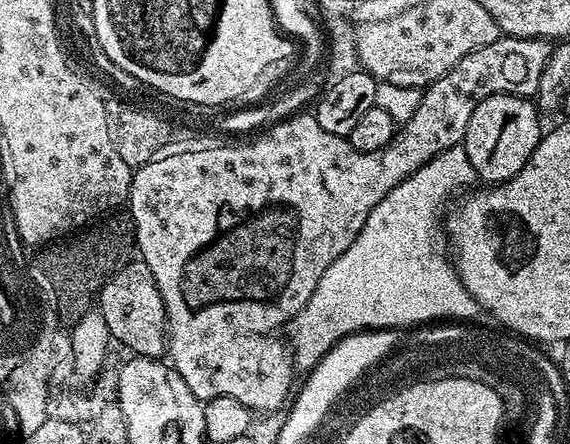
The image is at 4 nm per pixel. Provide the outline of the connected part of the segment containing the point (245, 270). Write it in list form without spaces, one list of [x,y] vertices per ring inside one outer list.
[[[501,36],[497,40],[493,40],[493,44],[485,44],[485,48],[477,48],[477,52],[469,52],[469,56],[465,56],[461,60],[457,60],[457,64],[449,72],[445,72],[445,76],[441,76],[441,80],[432,82],[430,86],[423,90],[421,96],[421,104],[417,106],[417,112],[413,112],[413,116],[405,123],[402,123],[401,128],[396,129],[395,138],[386,146],[384,150],[377,152],[357,152],[351,147],[346,137],[342,134],[334,134],[333,132],[325,132],[321,128],[318,117],[314,113],[299,112],[294,117],[284,119],[282,122],[277,122],[275,125],[269,125],[258,136],[252,137],[252,142],[243,142],[240,146],[229,146],[230,144],[222,144],[219,147],[211,148],[209,151],[203,152],[168,152],[160,157],[153,159],[151,162],[140,166],[131,176],[131,220],[135,228],[135,244],[137,254],[141,261],[149,268],[149,272],[153,272],[153,280],[157,284],[157,288],[161,292],[161,300],[165,304],[165,312],[167,313],[167,349],[170,365],[174,366],[176,372],[181,376],[181,380],[185,380],[185,384],[189,384],[189,392],[193,392],[193,396],[197,396],[200,402],[208,402],[211,398],[217,396],[233,396],[233,400],[241,400],[241,404],[245,404],[252,412],[259,410],[279,410],[288,405],[289,399],[292,397],[293,388],[291,385],[295,382],[297,371],[293,361],[293,355],[289,349],[288,343],[282,337],[274,338],[275,330],[282,331],[284,327],[294,320],[297,312],[301,312],[301,308],[305,308],[305,304],[309,300],[309,296],[313,296],[313,292],[317,288],[317,280],[321,280],[321,276],[325,276],[325,268],[329,268],[329,264],[333,264],[333,260],[337,260],[337,256],[341,256],[341,252],[345,252],[345,248],[349,248],[349,244],[353,244],[353,240],[357,240],[357,236],[361,232],[361,228],[365,228],[365,220],[369,220],[369,212],[373,212],[373,208],[377,208],[377,204],[381,204],[381,200],[385,200],[385,196],[389,196],[389,192],[393,192],[393,188],[397,188],[397,184],[401,184],[401,180],[408,178],[413,172],[417,172],[417,168],[421,168],[431,158],[436,158],[441,152],[446,150],[456,149],[462,143],[465,136],[465,128],[469,128],[469,116],[473,116],[473,108],[477,108],[477,104],[481,100],[485,100],[494,94],[516,94],[522,98],[534,99],[539,93],[539,85],[541,84],[541,72],[545,72],[545,64],[549,64],[549,56],[553,49],[552,43],[546,38],[508,38]]]

